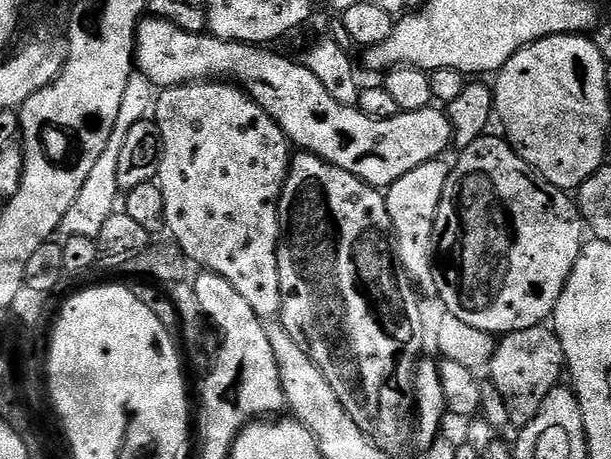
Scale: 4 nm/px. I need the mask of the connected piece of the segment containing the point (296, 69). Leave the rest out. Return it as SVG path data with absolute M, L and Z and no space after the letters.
M148 16L137 25L134 66L157 88L184 86L188 82L231 80L243 88L276 121L293 147L300 146L296 148L309 154L317 154L324 162L362 179L367 186L392 186L402 176L406 176L406 172L427 162L437 161L443 155L440 153L452 142L452 125L443 109L410 110L395 114L393 118L371 118L355 106L338 104L338 100L334 100L334 96L330 96L330 92L322 88L322 83L315 78L314 72L307 70L299 61L291 62L284 54L275 54L272 48L246 42L223 42L208 32L182 32L180 28L161 18Z

